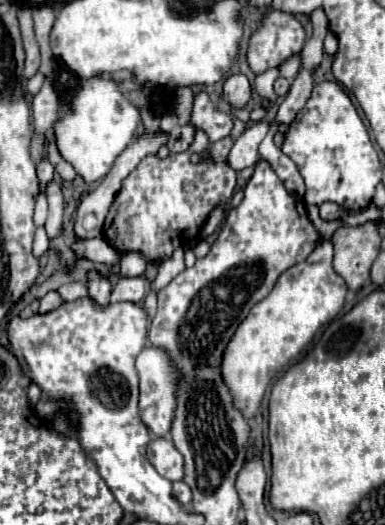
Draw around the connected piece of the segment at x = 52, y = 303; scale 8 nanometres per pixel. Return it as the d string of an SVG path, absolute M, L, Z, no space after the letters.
M49 291L49 293L47 293L43 299L41 299L39 313L47 313L47 311L51 311L51 309L57 309L61 303L63 303L61 295L59 295L57 291Z

